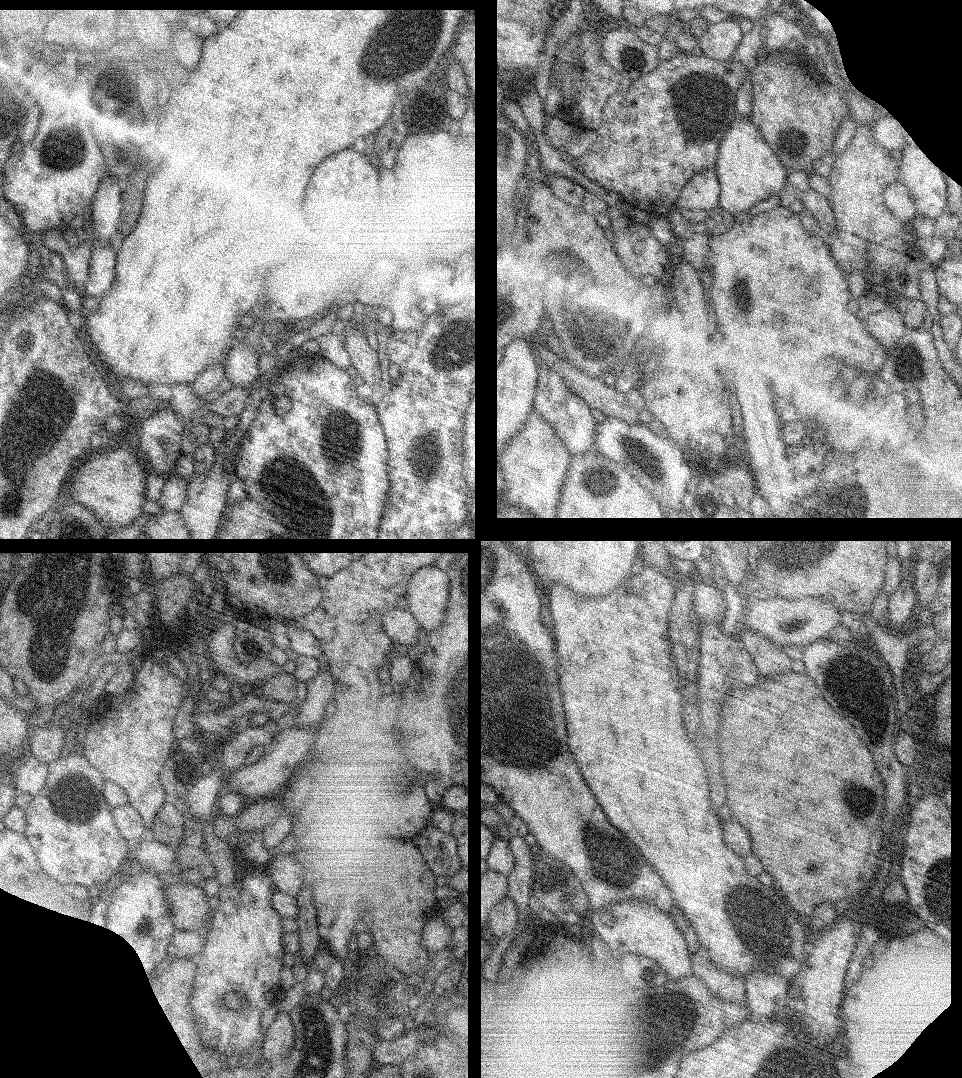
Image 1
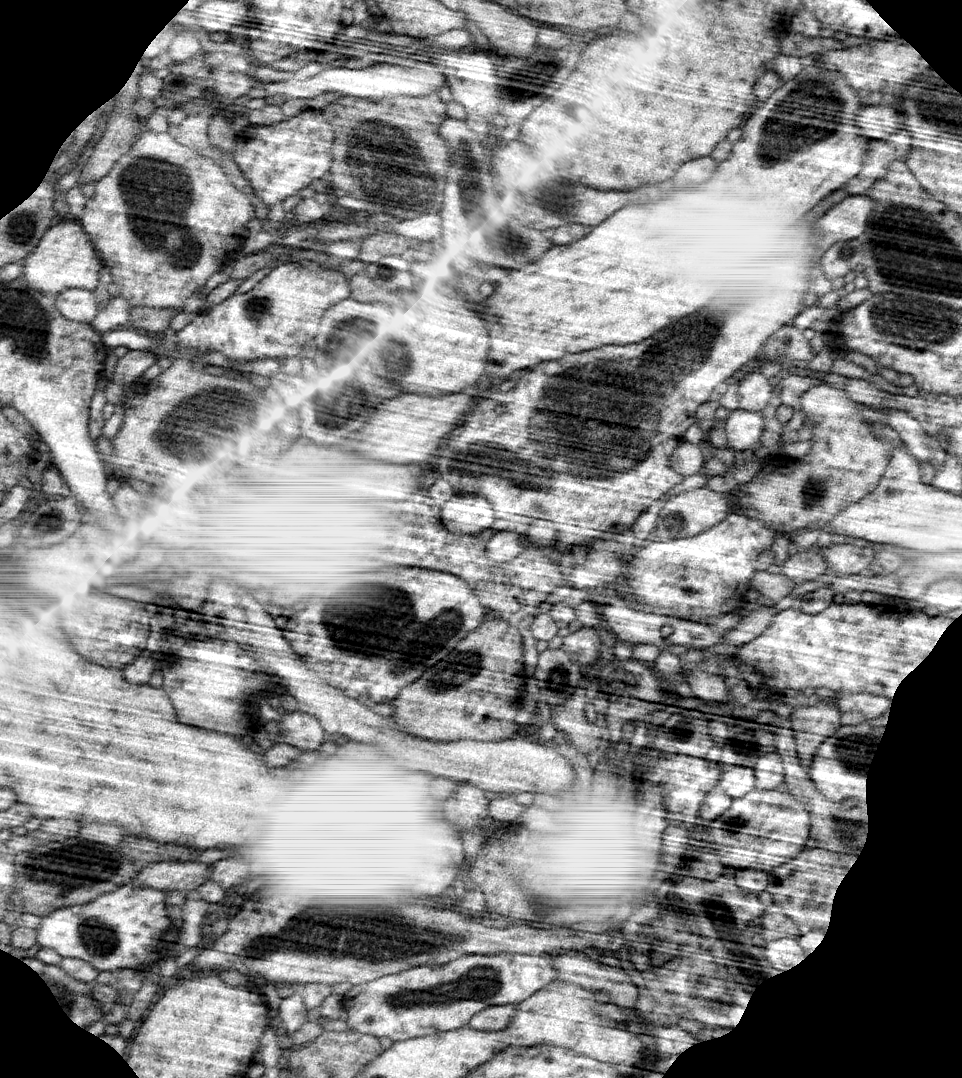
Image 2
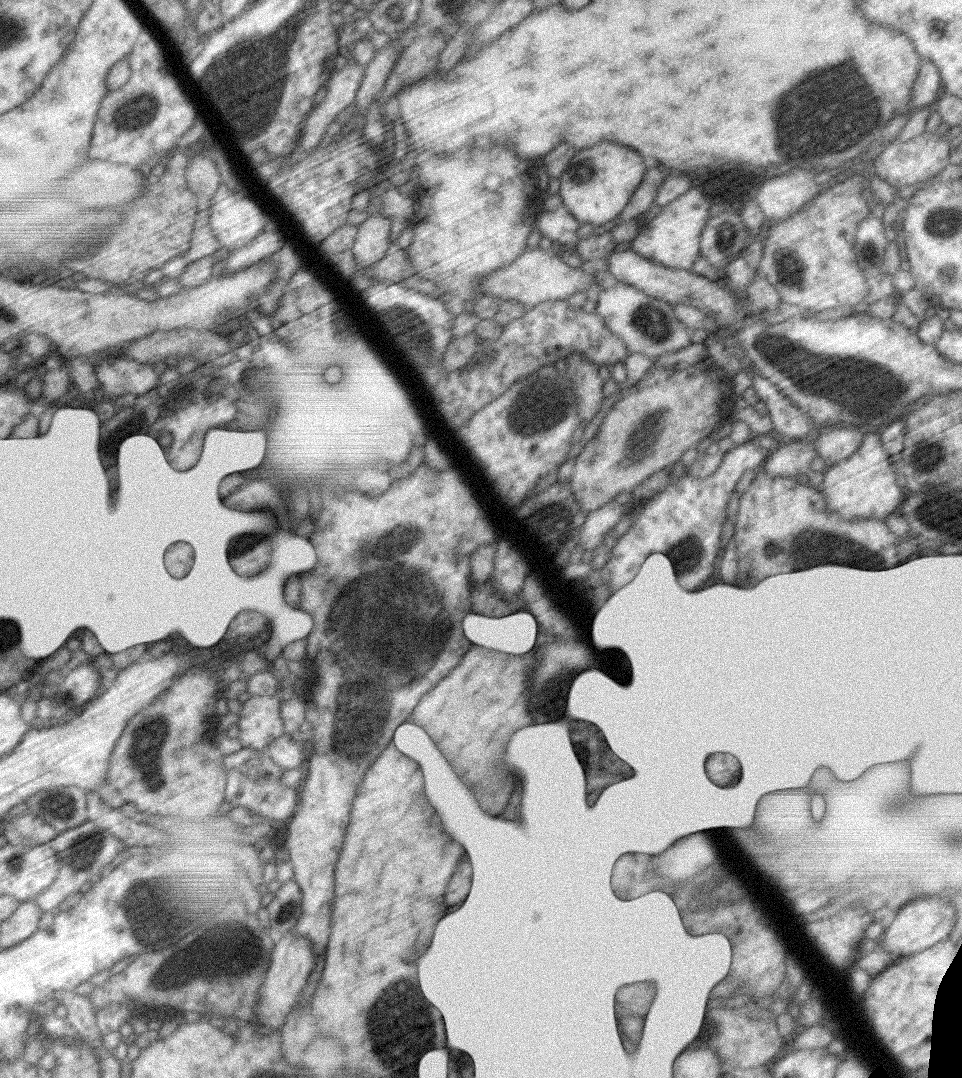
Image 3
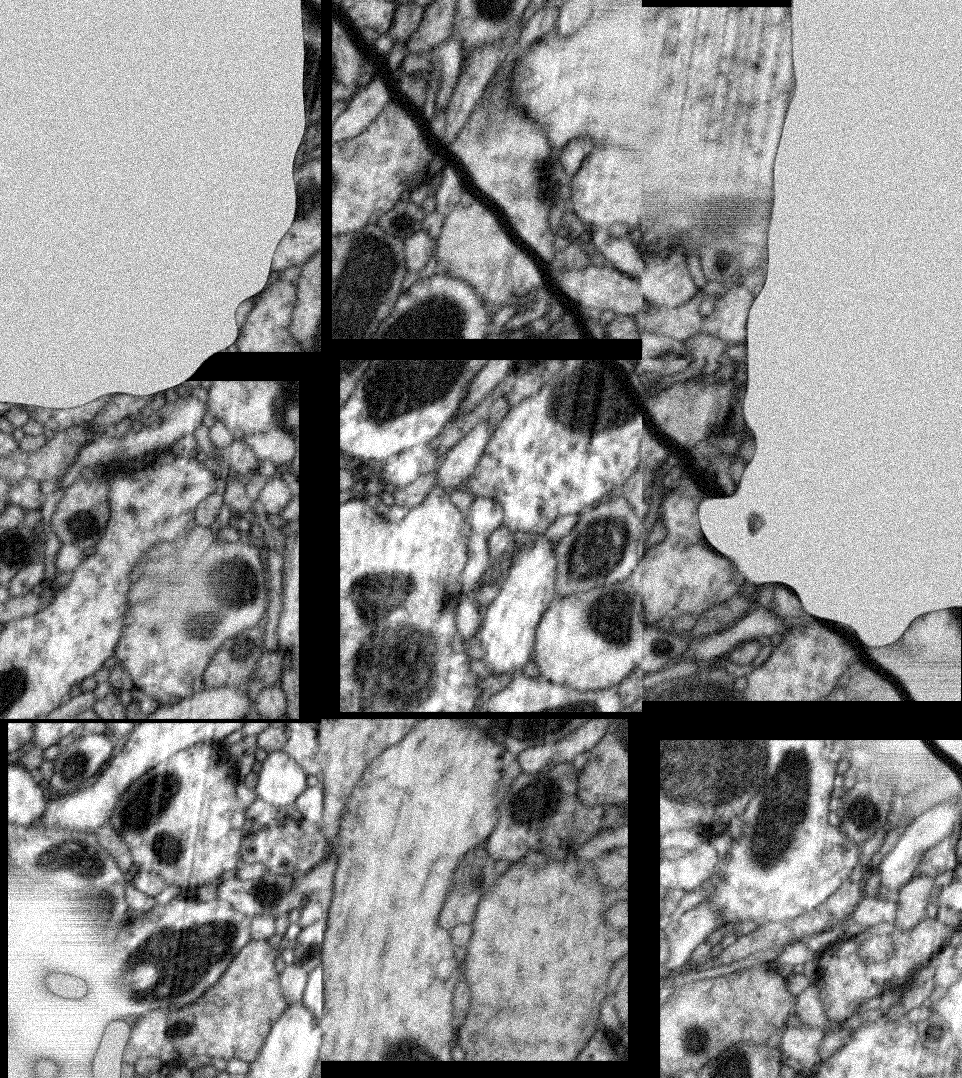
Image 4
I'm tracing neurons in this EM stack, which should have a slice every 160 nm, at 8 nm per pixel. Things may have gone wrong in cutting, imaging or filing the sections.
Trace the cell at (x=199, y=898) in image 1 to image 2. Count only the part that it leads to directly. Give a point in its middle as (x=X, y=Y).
(x=811, y=725)

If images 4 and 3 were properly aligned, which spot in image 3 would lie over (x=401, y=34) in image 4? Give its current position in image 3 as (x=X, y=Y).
(x=392, y=17)

